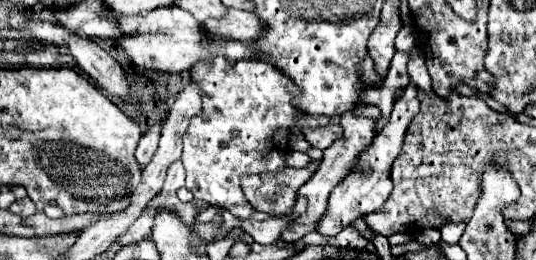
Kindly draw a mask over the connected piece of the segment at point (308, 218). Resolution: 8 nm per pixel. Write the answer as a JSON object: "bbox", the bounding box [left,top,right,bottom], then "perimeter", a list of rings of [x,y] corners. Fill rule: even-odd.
{"bbox":[283,111,375,243],"perimeter":[[[351,111],[341,115],[341,127],[343,127],[343,137],[337,139],[327,151],[323,151],[323,161],[321,161],[317,173],[299,189],[299,197],[307,199],[307,211],[303,215],[299,215],[299,219],[295,219],[295,223],[291,223],[291,227],[287,227],[287,231],[283,231],[283,241],[287,241],[287,243],[295,243],[315,229],[315,223],[323,215],[329,193],[333,191],[335,183],[339,183],[339,179],[343,179],[343,175],[347,175],[347,169],[355,163],[355,159],[359,159],[359,155],[363,151],[367,151],[367,147],[371,145],[371,139],[375,137],[375,121],[359,119]]]}

